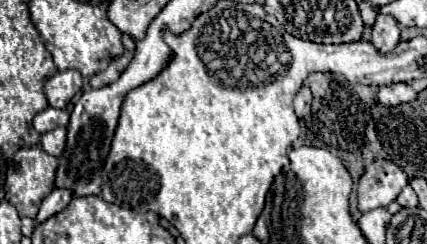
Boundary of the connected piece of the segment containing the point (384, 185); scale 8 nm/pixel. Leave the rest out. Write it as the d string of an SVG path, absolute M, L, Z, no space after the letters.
M374 162L358 186L358 208L362 212L388 206L408 184L408 176L392 162Z

